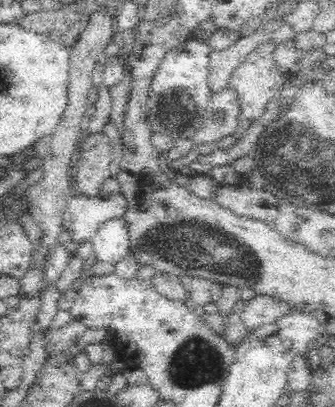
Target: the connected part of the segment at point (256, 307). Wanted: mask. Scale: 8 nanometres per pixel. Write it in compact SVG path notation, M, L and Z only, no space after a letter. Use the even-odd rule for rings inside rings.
M259 294L243 303L239 318L249 330L275 322L290 312L292 307L283 300L267 294Z

